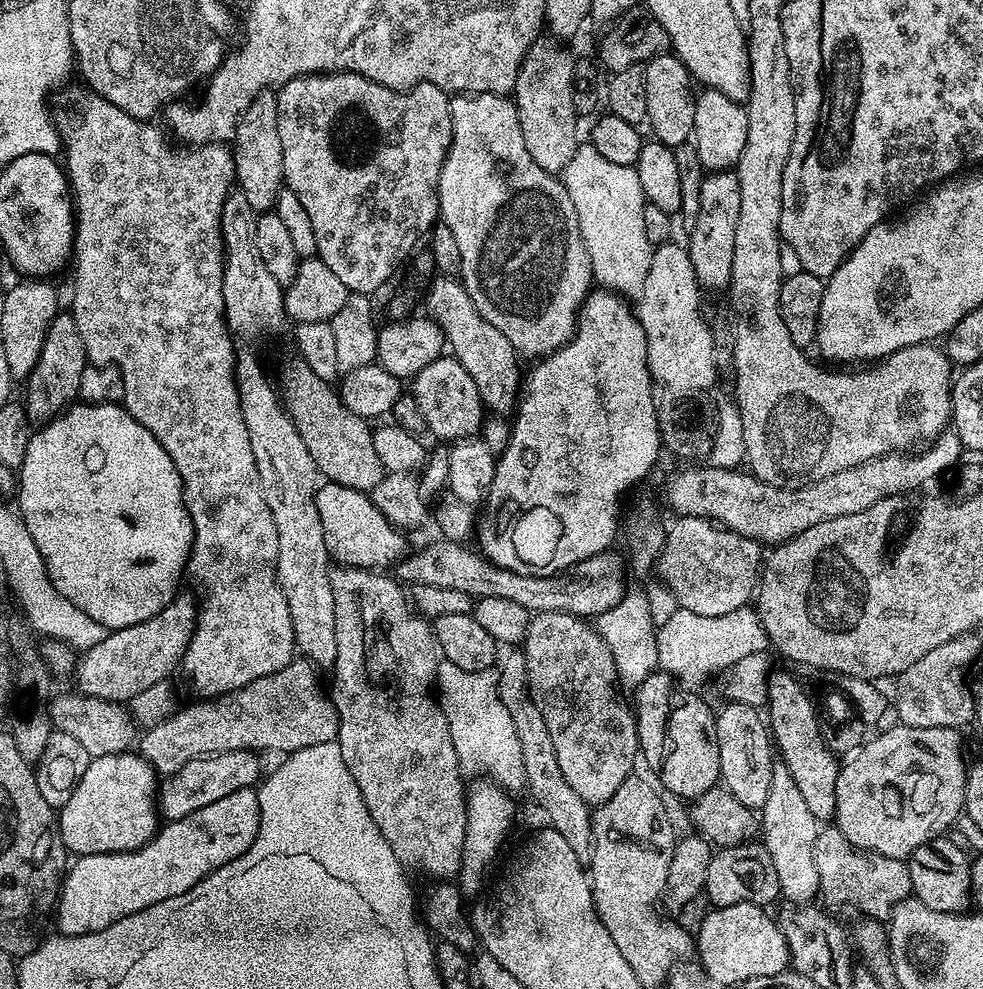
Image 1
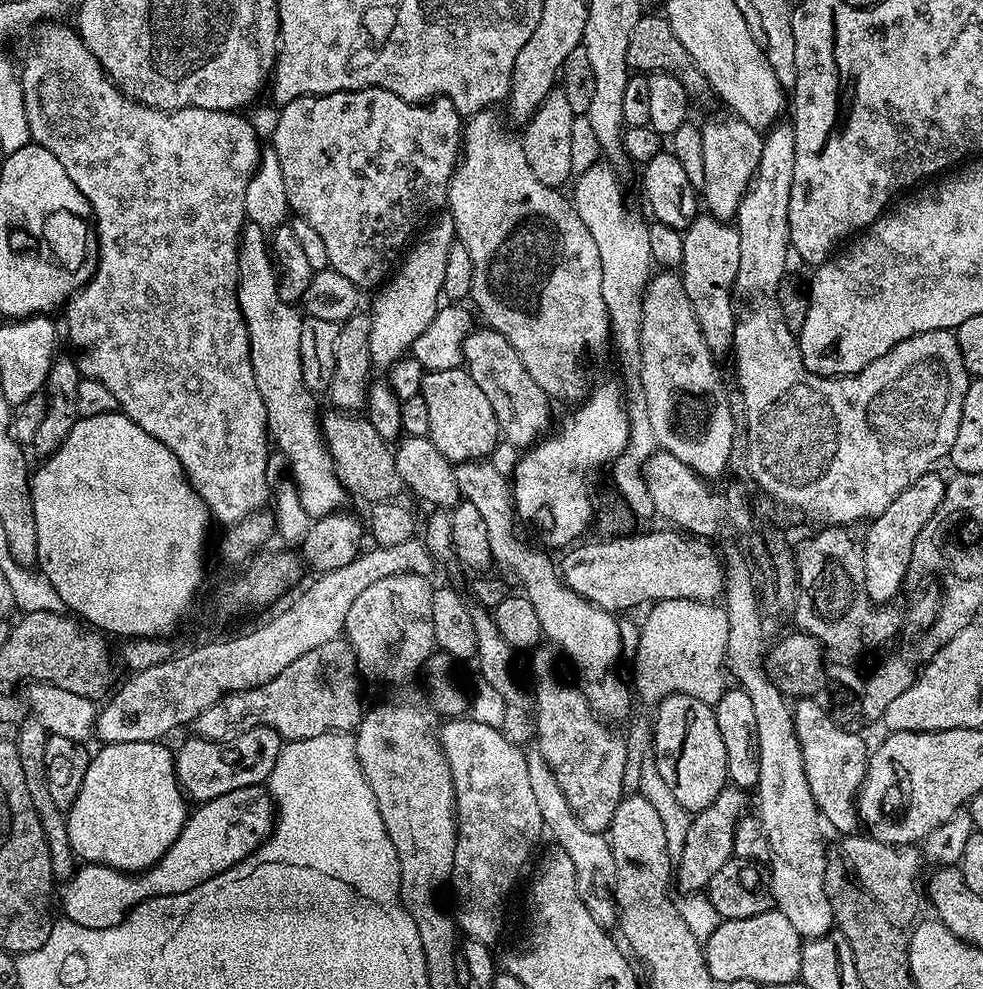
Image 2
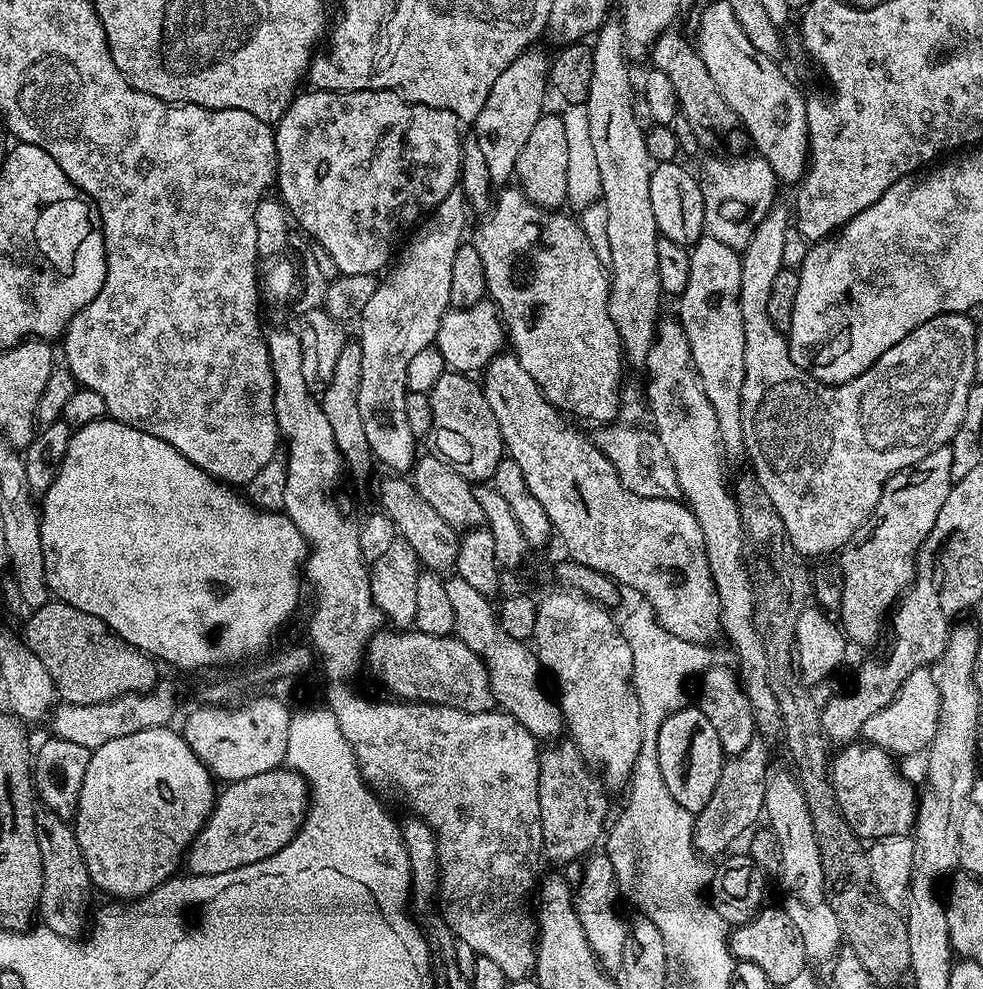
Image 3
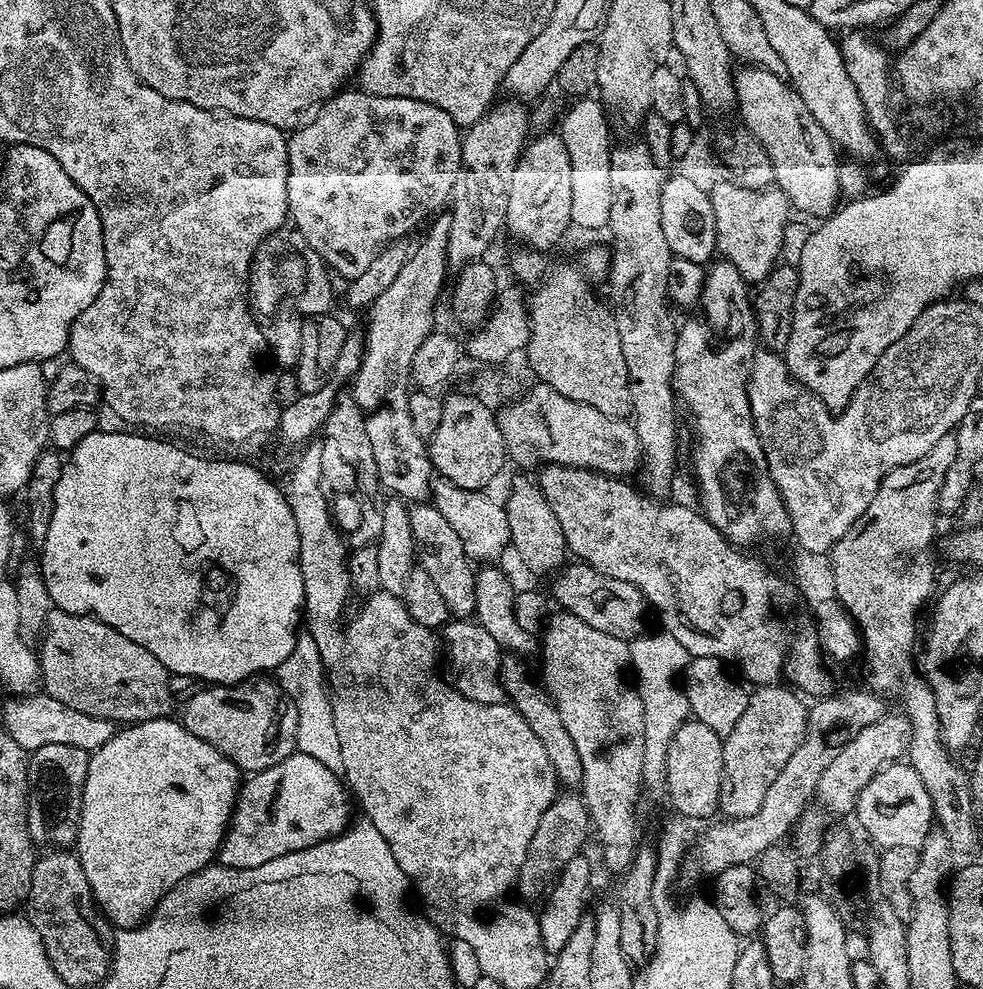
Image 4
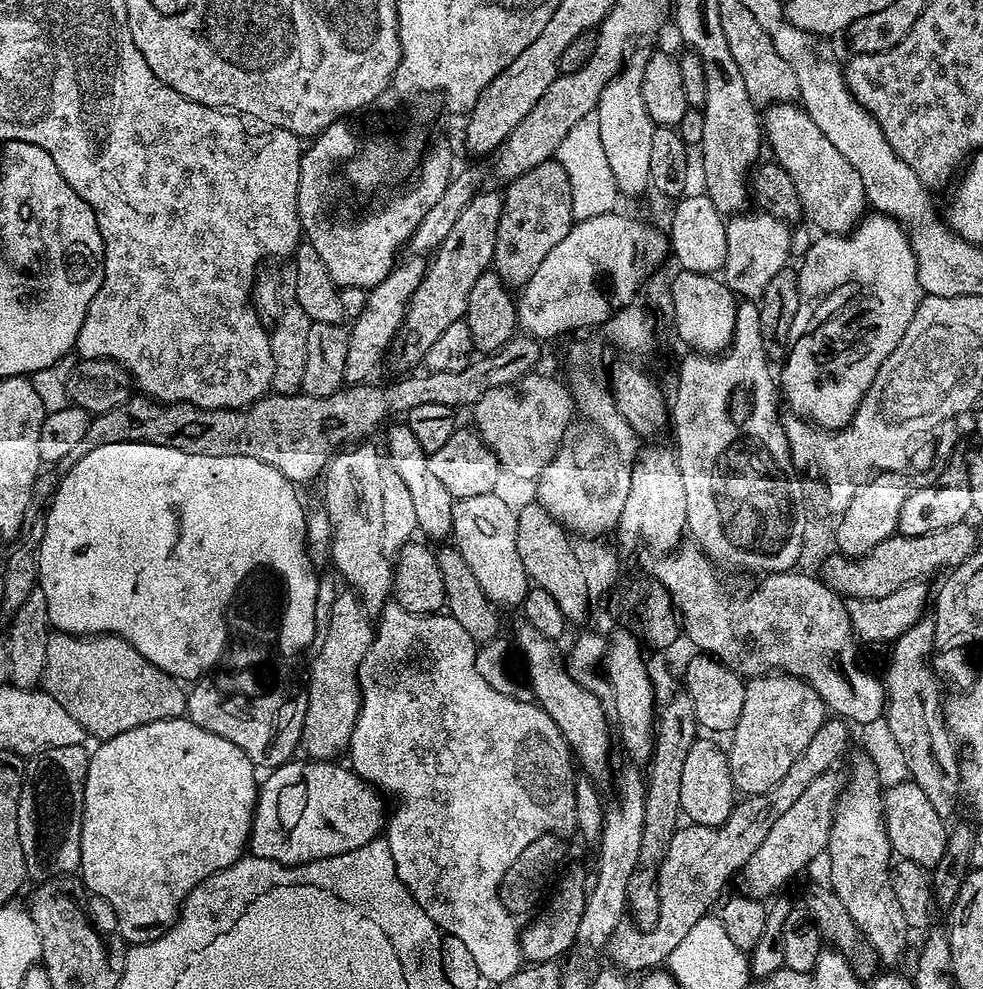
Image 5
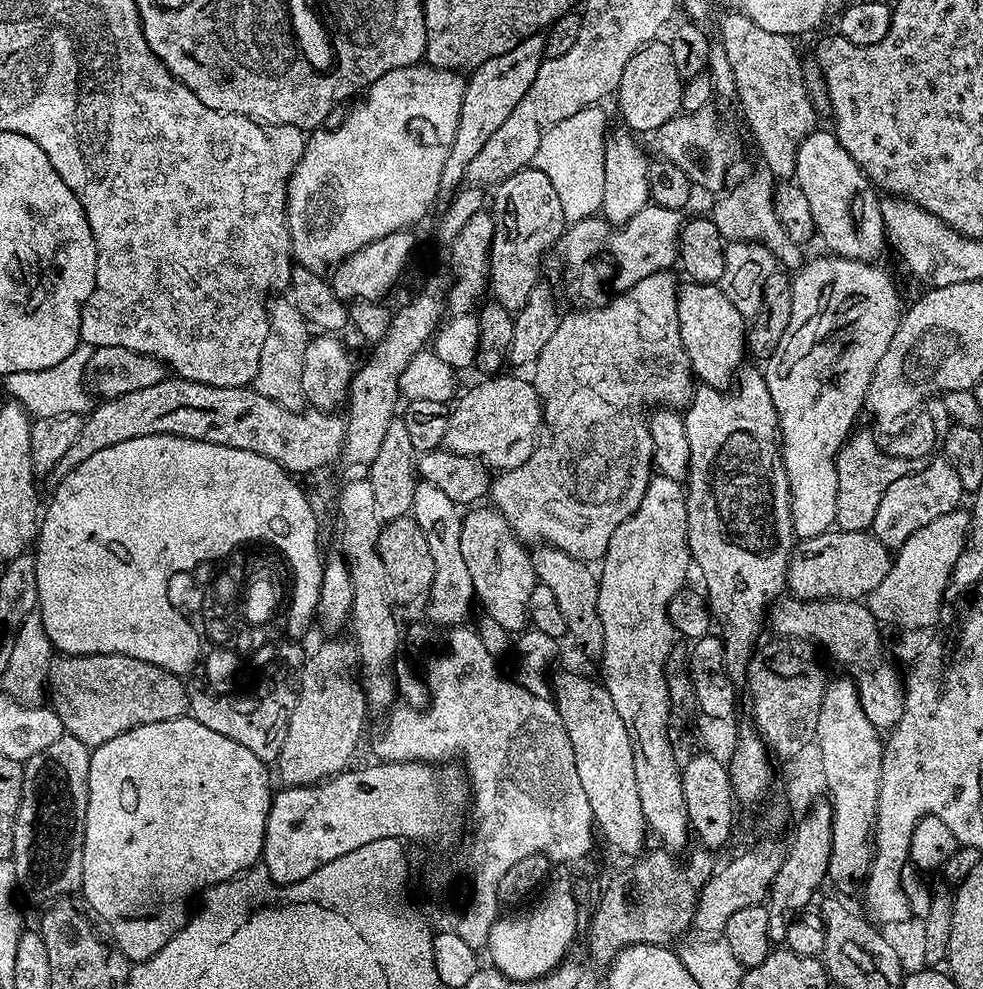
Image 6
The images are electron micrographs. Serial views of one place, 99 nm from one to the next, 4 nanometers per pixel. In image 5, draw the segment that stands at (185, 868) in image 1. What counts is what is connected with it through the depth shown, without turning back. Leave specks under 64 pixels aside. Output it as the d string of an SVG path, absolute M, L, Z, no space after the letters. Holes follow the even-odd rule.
M293 758L287 764L273 768L263 777L256 797L256 812L252 815L250 852L254 856L265 856L279 864L309 864L322 858L346 854L352 848L366 846L366 842L377 839L386 824L385 797L340 762Z

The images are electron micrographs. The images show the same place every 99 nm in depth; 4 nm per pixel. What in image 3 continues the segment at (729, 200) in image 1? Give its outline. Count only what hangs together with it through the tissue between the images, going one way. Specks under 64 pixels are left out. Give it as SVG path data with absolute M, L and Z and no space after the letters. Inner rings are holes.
M707 234L701 236L698 243L691 245L690 282L686 282L686 290L678 297L678 319L690 346L696 376L718 414L720 443L728 458L745 455L744 414L740 403L746 366L746 330L740 309L740 258L741 253L726 246L726 242L718 242L718 238Z

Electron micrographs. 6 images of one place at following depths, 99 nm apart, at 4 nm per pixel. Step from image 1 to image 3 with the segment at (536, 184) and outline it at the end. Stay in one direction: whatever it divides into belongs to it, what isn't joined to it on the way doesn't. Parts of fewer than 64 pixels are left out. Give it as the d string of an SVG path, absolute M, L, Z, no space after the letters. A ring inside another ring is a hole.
M509 186L496 197L494 207L481 219L485 220L477 226L476 237L471 237L470 242L478 250L478 255L482 257L482 270L486 270L488 296L500 312L500 318L506 329L507 343L516 347L513 348L514 354L518 358L522 370L526 370L526 374L530 374L530 378L534 378L534 382L538 382L542 394L554 407L560 409L561 413L567 414L569 417L581 416L584 420L612 422L620 415L620 390L622 381L625 379L623 376L626 360L622 355L620 335L610 318L610 310L608 309L610 276L606 271L606 265L598 258L598 254L594 254L594 246L590 246L590 238L586 238L579 223L573 217L571 220L570 217L563 216L562 213L563 211L560 210L539 208L526 198L526 194L519 187Z

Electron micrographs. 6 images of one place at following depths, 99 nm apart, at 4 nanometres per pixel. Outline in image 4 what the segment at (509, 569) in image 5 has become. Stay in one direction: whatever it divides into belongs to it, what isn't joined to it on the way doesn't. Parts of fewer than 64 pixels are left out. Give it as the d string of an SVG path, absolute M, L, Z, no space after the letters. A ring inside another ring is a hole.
M438 476L433 479L430 493L431 503L435 505L446 522L450 523L458 538L462 541L463 549L466 550L468 558L480 564L488 564L496 559L509 547L511 540L510 524L507 521L504 505L497 502L485 491L465 490L444 477Z

